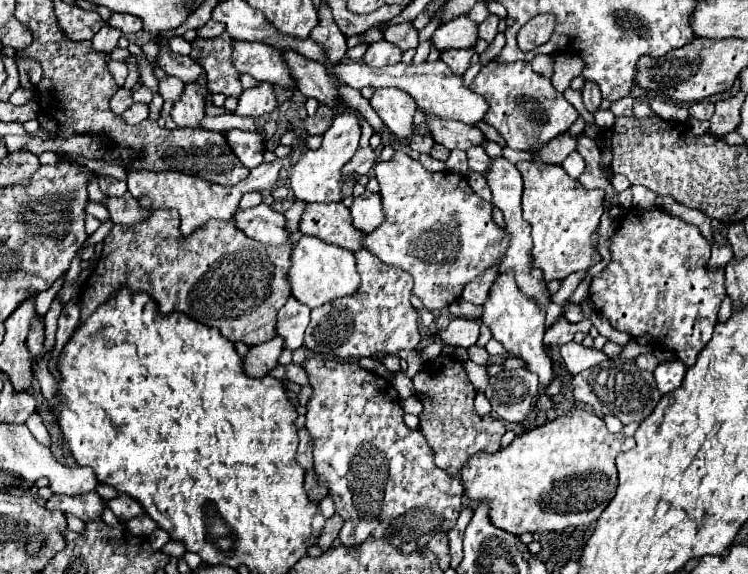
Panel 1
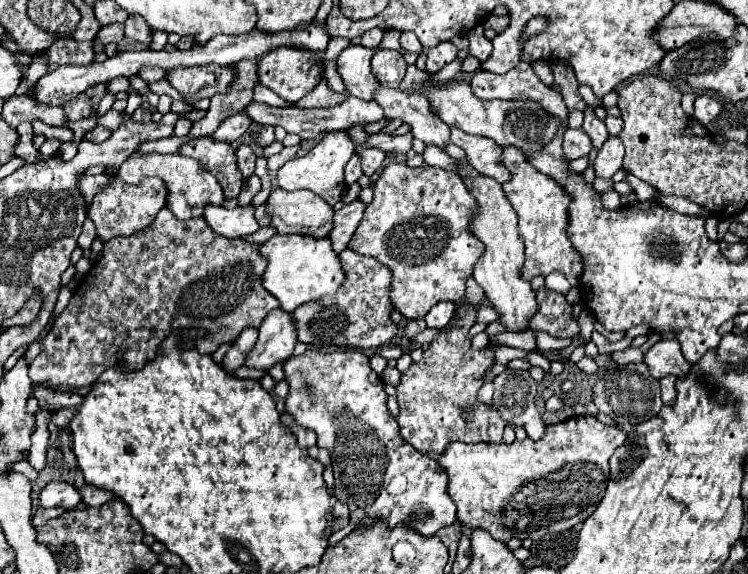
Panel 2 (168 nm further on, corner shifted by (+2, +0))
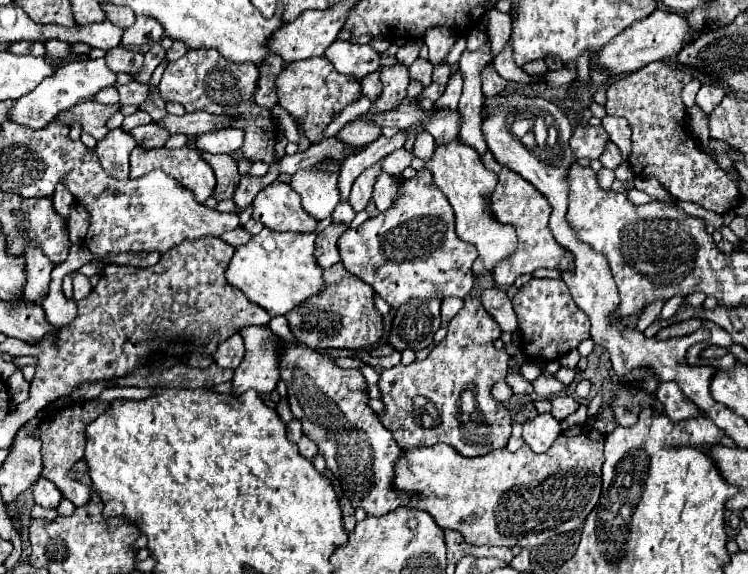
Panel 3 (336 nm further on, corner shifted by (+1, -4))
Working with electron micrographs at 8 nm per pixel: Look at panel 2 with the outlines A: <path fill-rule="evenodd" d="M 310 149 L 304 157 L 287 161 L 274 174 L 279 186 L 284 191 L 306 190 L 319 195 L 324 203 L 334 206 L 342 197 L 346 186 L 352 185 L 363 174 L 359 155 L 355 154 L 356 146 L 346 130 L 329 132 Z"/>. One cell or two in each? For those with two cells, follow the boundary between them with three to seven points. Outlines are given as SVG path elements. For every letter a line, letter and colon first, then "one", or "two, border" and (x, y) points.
A: two, border (354, 152), (343, 169), (343, 179), (346, 185)

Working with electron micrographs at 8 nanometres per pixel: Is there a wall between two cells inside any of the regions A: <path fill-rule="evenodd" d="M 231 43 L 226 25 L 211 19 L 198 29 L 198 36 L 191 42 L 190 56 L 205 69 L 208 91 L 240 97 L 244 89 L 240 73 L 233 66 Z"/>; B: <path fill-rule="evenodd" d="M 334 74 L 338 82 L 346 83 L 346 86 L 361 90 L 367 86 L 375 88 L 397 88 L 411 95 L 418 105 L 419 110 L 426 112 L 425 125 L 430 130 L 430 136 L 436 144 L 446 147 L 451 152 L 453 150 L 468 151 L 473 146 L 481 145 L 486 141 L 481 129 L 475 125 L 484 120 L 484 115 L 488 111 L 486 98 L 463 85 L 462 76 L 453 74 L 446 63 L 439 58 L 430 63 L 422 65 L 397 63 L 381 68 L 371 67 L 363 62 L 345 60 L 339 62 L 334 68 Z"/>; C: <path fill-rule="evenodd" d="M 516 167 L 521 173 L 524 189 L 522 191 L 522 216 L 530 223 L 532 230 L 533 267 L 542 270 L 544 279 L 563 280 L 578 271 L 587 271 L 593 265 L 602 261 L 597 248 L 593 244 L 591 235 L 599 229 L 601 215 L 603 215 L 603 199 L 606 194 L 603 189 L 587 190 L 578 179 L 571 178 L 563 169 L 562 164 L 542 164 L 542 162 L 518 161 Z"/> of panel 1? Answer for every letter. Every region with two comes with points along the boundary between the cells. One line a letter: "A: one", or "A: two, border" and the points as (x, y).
A: two, border (225, 33), (219, 33), (210, 38), (197, 36)
B: two, border (426, 113), (429, 112), (440, 118), (458, 120), (474, 126)
C: one

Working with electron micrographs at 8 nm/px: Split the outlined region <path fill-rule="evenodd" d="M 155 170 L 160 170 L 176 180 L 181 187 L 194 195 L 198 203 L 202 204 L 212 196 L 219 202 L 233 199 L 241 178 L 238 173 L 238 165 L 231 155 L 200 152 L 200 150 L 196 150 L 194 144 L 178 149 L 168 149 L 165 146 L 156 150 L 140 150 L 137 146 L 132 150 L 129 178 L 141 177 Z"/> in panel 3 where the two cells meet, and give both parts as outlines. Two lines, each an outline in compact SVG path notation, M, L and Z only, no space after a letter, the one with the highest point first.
M194 144L180 147L178 149L168 149L166 146L156 150L140 150L138 146L130 153L129 178L141 177L152 171L160 170L170 178L190 191L198 203L204 204L206 199L213 196L216 188L216 176L212 167L204 161L200 150L196 150Z
M201 152L204 161L213 169L216 176L216 188L213 193L216 201L233 199L236 187L238 187L241 175L238 173L236 161L227 154L208 154Z

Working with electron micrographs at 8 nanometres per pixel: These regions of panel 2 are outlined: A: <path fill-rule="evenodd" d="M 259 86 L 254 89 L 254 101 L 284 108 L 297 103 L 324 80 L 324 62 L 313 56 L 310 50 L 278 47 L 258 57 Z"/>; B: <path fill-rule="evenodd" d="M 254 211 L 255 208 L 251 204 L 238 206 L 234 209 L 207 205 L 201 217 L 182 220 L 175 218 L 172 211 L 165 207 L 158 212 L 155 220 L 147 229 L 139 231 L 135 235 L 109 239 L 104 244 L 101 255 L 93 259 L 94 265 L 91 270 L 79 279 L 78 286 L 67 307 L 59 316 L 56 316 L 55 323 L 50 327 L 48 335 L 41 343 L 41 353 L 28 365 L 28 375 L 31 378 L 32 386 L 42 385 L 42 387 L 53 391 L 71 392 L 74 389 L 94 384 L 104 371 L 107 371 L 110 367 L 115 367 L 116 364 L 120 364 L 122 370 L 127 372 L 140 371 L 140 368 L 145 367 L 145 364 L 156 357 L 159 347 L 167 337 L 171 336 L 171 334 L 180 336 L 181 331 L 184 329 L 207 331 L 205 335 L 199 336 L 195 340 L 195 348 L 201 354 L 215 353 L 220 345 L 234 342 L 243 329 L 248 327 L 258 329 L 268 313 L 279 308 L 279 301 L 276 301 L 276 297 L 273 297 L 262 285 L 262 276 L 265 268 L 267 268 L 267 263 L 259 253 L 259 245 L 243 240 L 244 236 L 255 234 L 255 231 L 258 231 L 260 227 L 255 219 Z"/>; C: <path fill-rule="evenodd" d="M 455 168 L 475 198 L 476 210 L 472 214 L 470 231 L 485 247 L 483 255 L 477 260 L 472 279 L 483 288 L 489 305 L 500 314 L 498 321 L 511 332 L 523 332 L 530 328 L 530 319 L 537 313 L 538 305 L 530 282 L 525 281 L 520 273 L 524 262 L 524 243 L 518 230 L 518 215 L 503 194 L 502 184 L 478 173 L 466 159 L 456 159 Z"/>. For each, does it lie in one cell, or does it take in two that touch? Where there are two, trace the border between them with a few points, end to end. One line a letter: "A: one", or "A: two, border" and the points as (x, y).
A: two, border (260, 84), (262, 83), (270, 88), (289, 104)
B: two, border (202, 215), (204, 222), (215, 233), (228, 237), (242, 238)
C: one

